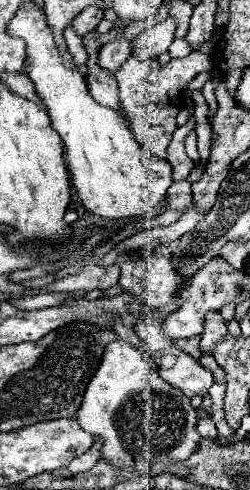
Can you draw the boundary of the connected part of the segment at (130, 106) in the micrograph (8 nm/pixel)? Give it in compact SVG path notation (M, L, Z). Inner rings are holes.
M195 51L195 71L189 67L189 59L171 59L167 65L159 65L159 61L139 61L135 57L129 57L121 69L115 73L115 79L119 83L119 95L121 95L121 105L123 113L131 121L131 129L135 139L147 147L155 157L165 159L167 145L171 141L173 131L177 129L175 117L183 105L183 99L179 97L183 87L195 79L199 73L211 73L213 71L213 61L205 53Z

